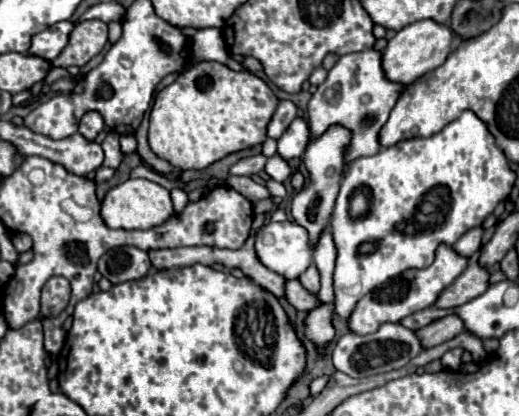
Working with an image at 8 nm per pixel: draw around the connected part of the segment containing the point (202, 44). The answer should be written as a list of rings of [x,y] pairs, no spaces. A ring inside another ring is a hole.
[[[200,29],[190,39],[190,57],[194,61],[220,61],[234,71],[246,71],[240,62],[228,57],[228,49],[220,29]]]

